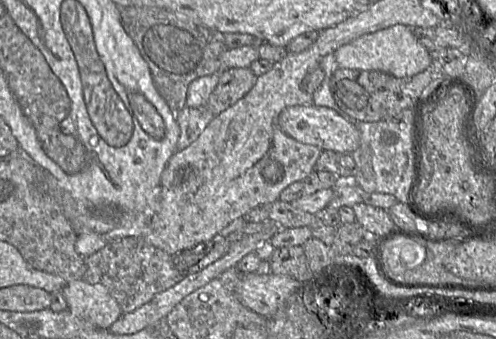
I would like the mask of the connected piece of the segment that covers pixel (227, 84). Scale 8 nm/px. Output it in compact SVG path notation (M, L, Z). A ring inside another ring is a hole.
M250 67L223 69L219 81L210 94L205 108L219 115L245 96L255 85L257 76Z

